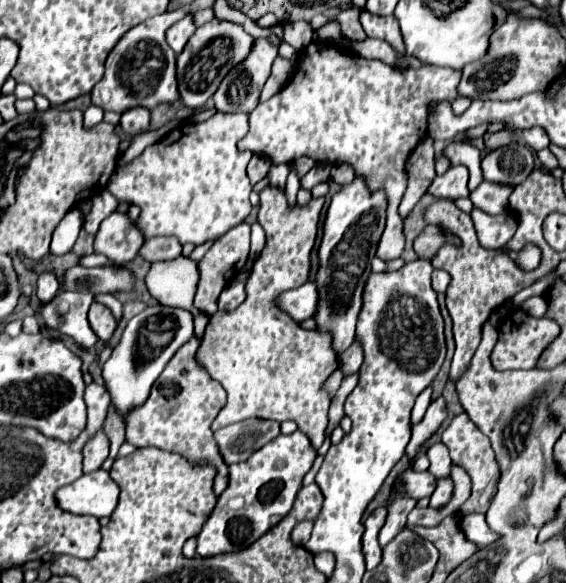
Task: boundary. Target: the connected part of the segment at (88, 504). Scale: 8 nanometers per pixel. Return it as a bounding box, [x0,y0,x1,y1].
[56,470,120,518]

